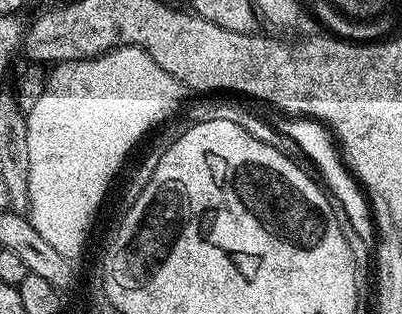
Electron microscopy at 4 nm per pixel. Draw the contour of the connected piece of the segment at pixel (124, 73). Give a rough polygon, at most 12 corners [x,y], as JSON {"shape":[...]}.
{"shape":[[137,45],[50,70],[29,220],[71,259],[184,86]]}

